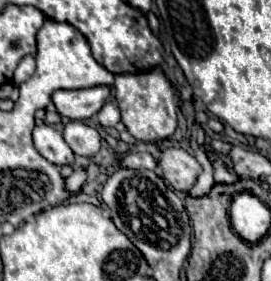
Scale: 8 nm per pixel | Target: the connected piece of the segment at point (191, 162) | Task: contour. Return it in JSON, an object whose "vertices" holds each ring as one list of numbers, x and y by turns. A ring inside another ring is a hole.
{"vertices":[[165,149,157,161,161,177,177,191,189,191,201,173,201,165,185,149]]}

